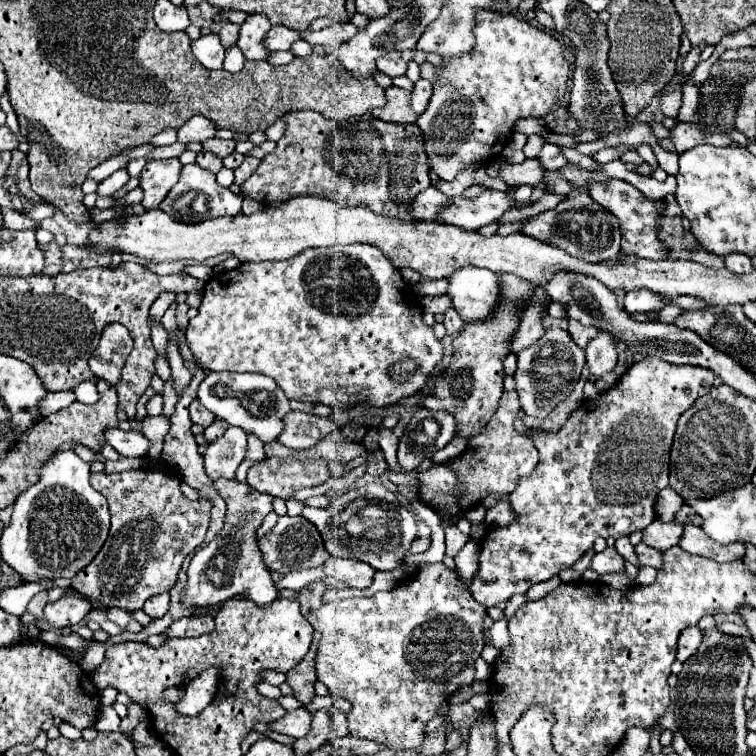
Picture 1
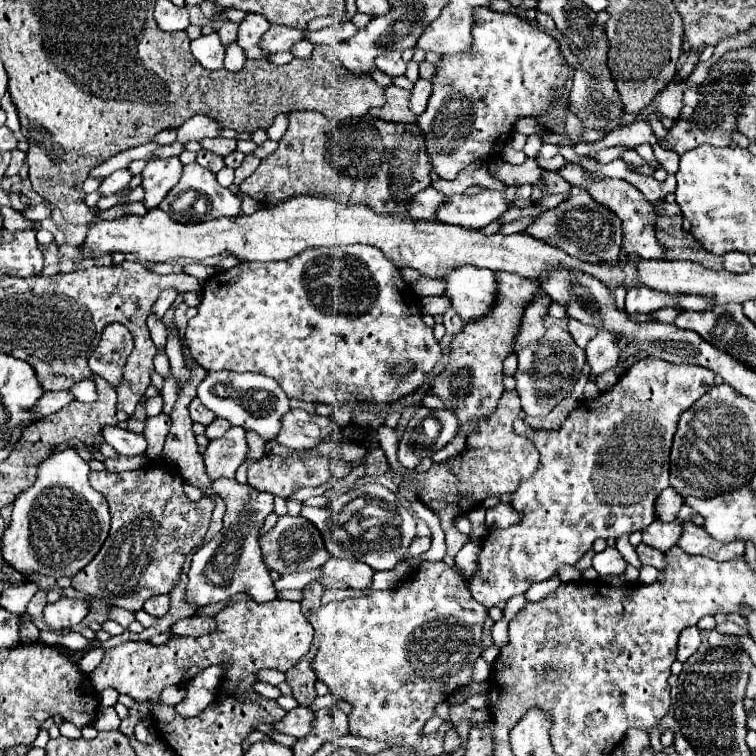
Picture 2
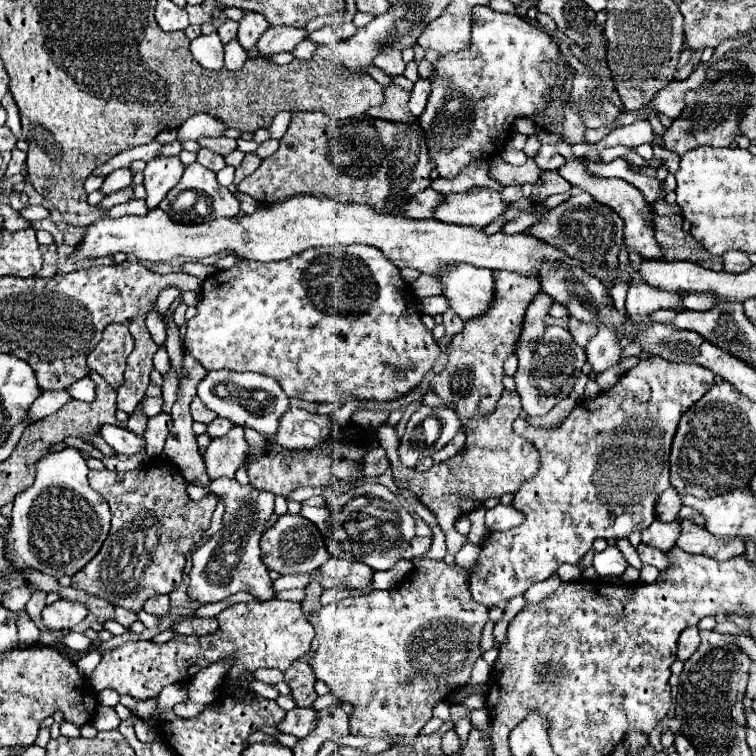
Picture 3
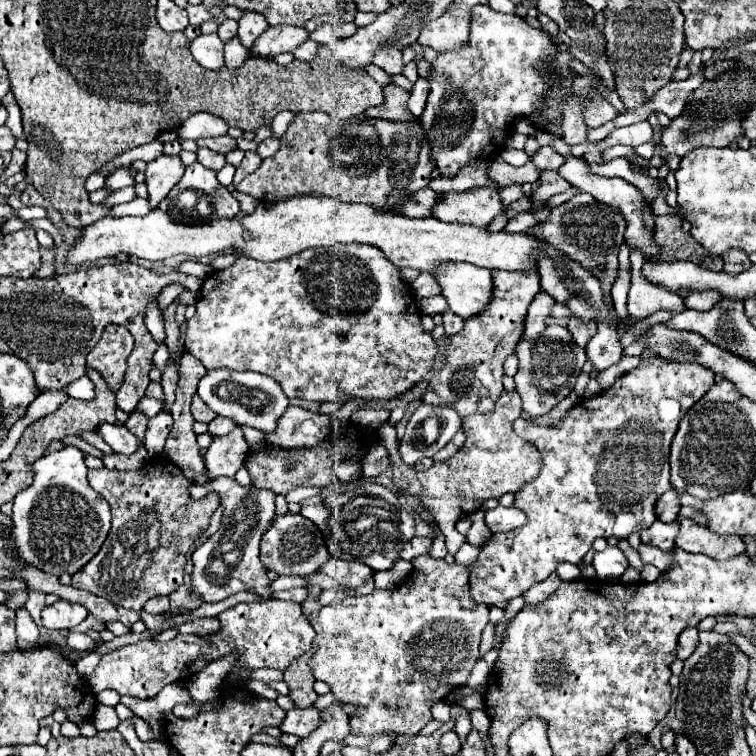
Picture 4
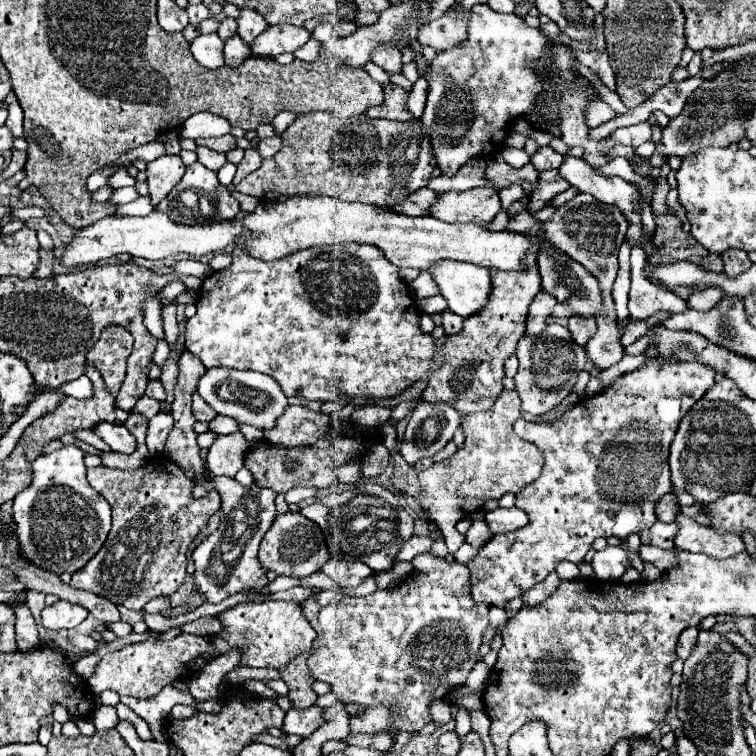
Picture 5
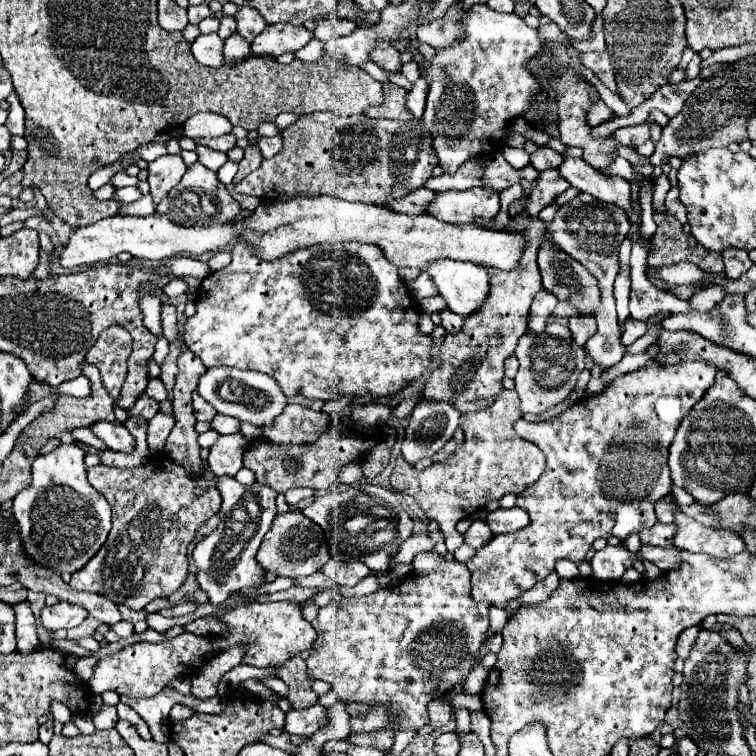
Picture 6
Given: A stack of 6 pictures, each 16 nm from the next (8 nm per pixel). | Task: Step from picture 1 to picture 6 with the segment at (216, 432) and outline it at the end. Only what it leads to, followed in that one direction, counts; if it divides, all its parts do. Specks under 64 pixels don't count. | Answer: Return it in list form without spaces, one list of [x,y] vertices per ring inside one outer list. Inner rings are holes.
[[[218,414],[218,416],[210,422],[210,430],[218,432],[218,434],[232,434],[232,432],[238,432],[238,430],[240,430],[240,422],[238,422],[236,418]]]

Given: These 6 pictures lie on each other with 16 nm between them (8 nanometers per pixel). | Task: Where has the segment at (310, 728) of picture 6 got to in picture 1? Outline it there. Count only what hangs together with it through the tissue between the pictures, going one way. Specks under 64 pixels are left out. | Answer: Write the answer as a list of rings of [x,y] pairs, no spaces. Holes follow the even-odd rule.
[[[298,708],[298,710],[288,712],[284,718],[278,718],[274,722],[270,722],[268,726],[270,726],[270,730],[274,730],[278,734],[286,734],[286,736],[292,736],[292,738],[302,738],[310,730],[310,720],[312,720],[312,714],[306,712],[304,708]]]

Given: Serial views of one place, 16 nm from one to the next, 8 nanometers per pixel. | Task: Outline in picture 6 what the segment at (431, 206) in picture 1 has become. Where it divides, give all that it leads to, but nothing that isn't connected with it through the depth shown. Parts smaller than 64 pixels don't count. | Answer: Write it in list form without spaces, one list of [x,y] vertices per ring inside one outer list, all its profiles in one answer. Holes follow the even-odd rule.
[[[418,188],[414,192],[410,192],[408,196],[404,196],[402,200],[396,200],[392,204],[388,204],[390,210],[396,210],[396,212],[402,212],[402,214],[412,214],[412,216],[418,216],[418,214],[424,214],[428,204],[432,204],[434,200],[434,192],[428,190],[428,188]]]

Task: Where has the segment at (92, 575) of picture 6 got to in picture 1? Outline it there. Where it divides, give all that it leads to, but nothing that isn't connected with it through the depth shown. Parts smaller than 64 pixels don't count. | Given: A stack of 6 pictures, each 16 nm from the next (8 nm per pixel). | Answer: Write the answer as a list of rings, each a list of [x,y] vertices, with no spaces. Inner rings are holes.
[[[128,470],[120,474],[92,474],[90,476],[92,488],[98,490],[110,506],[112,514],[112,528],[108,540],[104,542],[98,556],[88,564],[88,568],[80,570],[76,578],[72,578],[72,588],[84,594],[92,604],[100,604],[104,608],[124,608],[124,610],[140,610],[144,602],[156,594],[168,592],[176,580],[178,570],[188,554],[192,554],[204,542],[208,520],[210,520],[210,504],[206,500],[192,502],[180,490],[180,478],[174,474],[170,476],[166,470]]]

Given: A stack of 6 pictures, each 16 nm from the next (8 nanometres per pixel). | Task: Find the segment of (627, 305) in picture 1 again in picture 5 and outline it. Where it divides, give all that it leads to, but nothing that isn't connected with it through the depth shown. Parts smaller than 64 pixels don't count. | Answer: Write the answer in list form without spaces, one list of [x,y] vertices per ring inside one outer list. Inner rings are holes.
[[[640,246],[632,248],[630,264],[632,264],[632,288],[630,288],[630,294],[628,294],[630,318],[644,320],[644,318],[656,314],[658,310],[666,310],[666,312],[672,312],[672,314],[688,310],[686,302],[680,296],[676,296],[670,290],[664,290],[662,286],[652,284],[644,278],[642,270],[644,270],[644,264],[646,264],[646,254]]]

